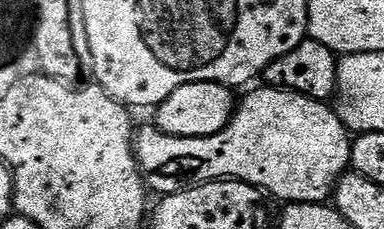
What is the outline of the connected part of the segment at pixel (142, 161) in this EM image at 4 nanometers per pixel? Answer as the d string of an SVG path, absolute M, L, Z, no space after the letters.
M261 85L258 91L253 91L245 100L236 104L233 116L229 119L229 123L222 131L215 133L211 137L191 137L190 139L180 139L174 135L168 135L162 131L158 131L156 126L149 127L138 126L135 131L133 140L133 153L137 156L137 168L141 170L142 176L147 184L150 192L158 191L158 196L174 195L176 191L184 191L190 185L200 185L203 183L211 183L214 181L240 181L249 183L252 187L260 189L262 192L274 195L277 199L282 199L282 204L291 203L325 203L337 190L337 183L341 180L342 175L350 170L349 165L349 148L351 146L351 132L346 127L345 122L338 117L336 110L328 102L320 99L312 99L310 95L301 95L297 91L283 91L279 87L271 87Z

